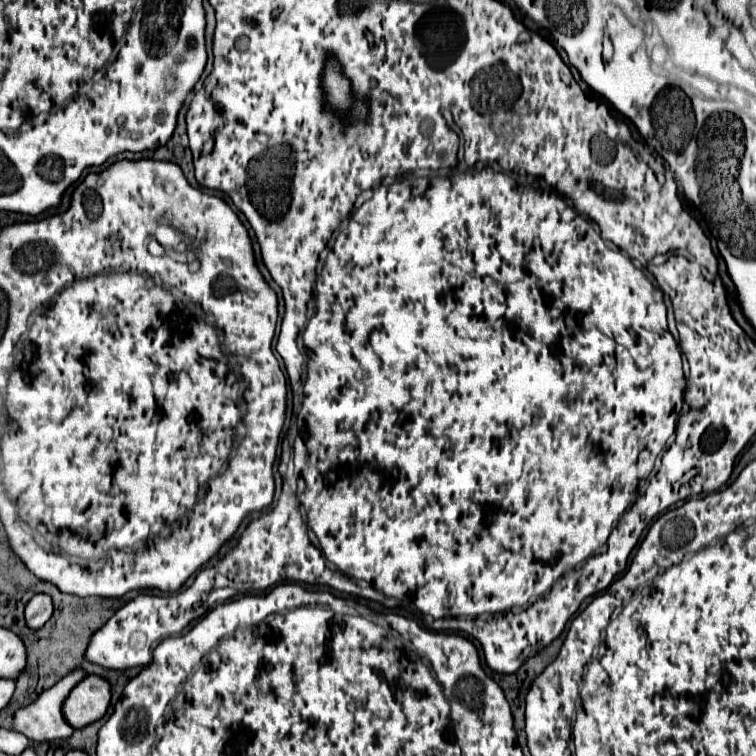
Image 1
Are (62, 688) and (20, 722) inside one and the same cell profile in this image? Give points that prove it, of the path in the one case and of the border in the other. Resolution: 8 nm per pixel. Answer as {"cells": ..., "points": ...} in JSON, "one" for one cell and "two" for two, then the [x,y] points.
{"cells":"one","points":[[42,710]]}

